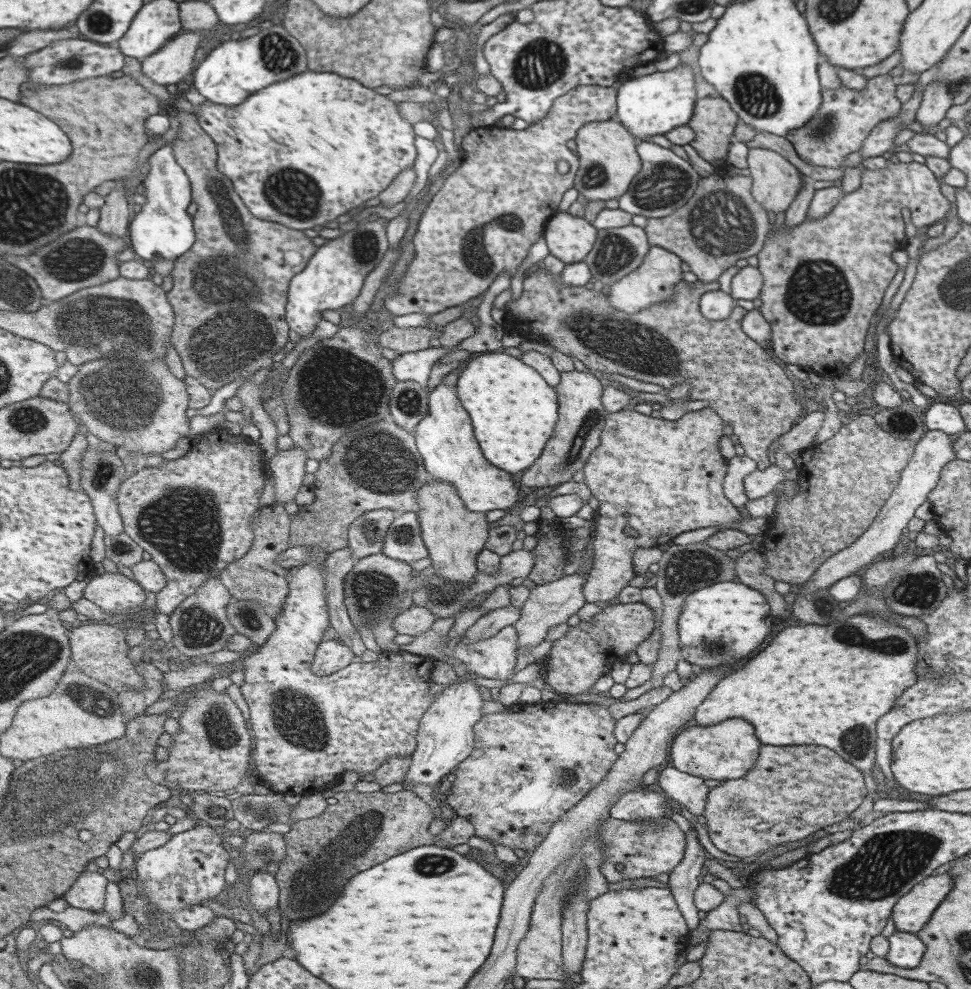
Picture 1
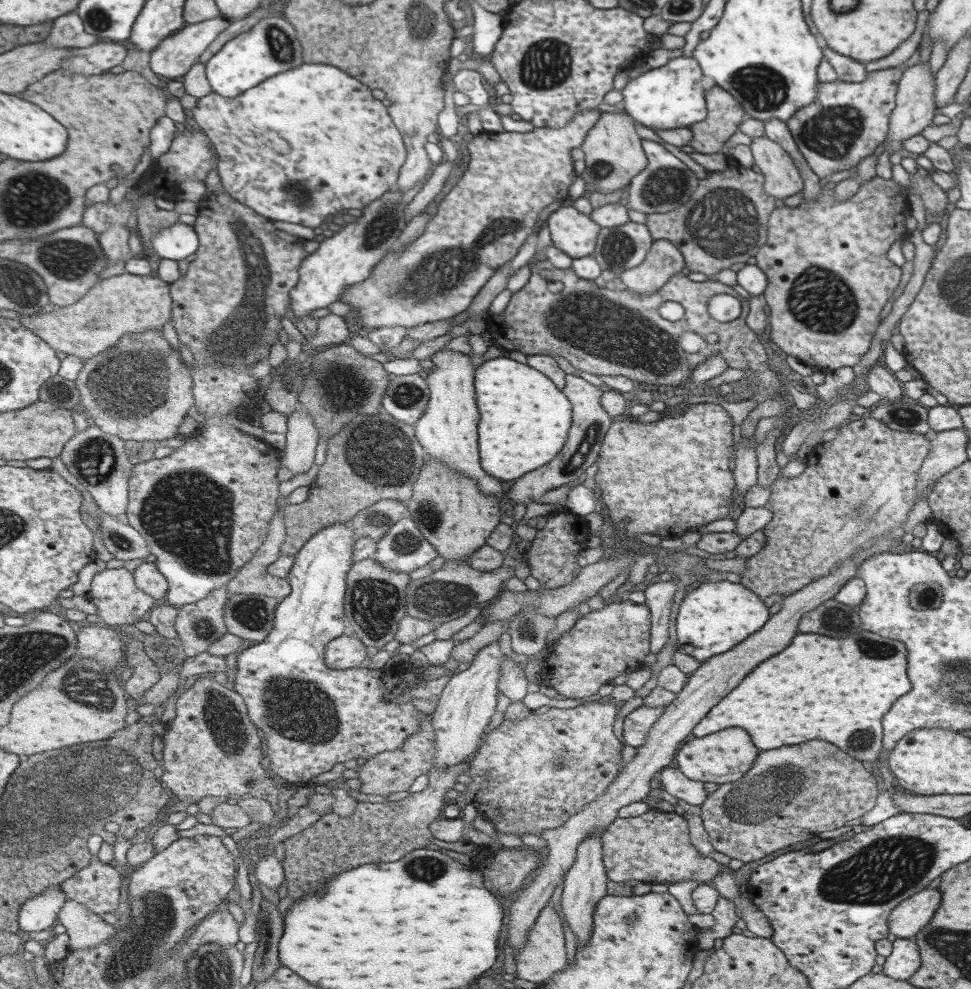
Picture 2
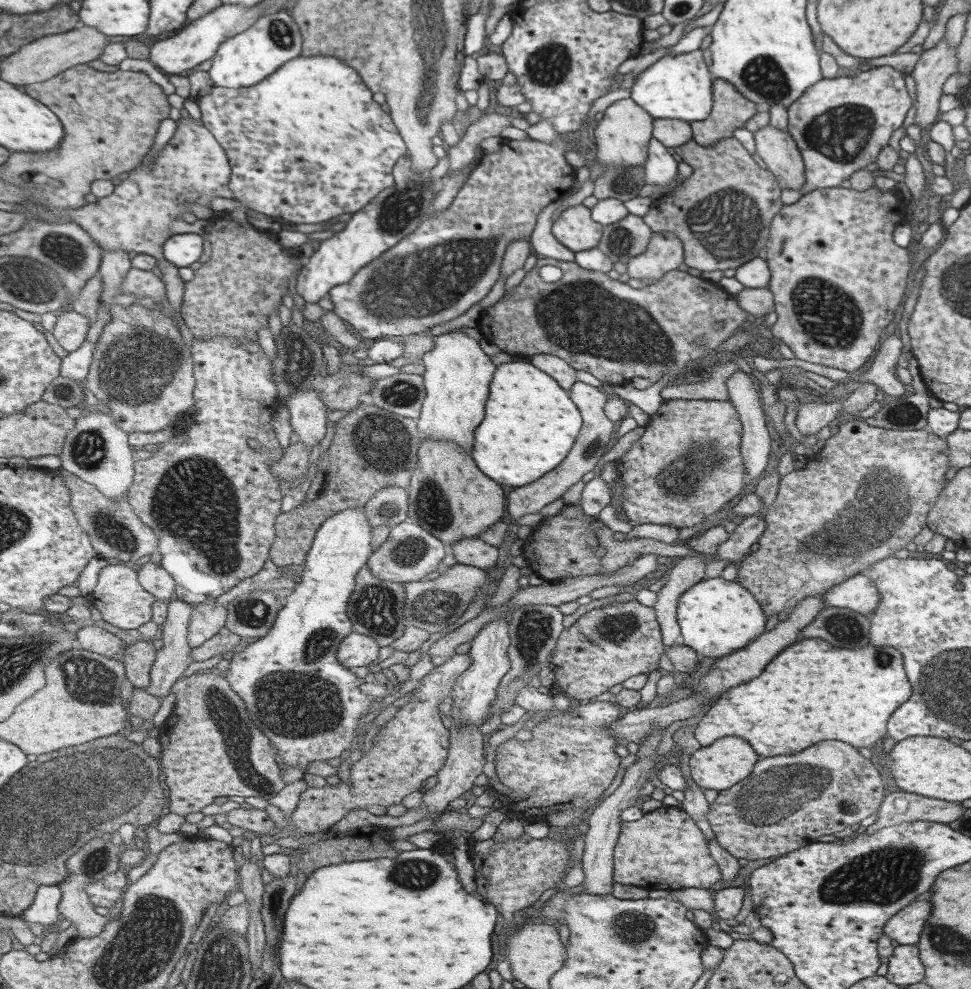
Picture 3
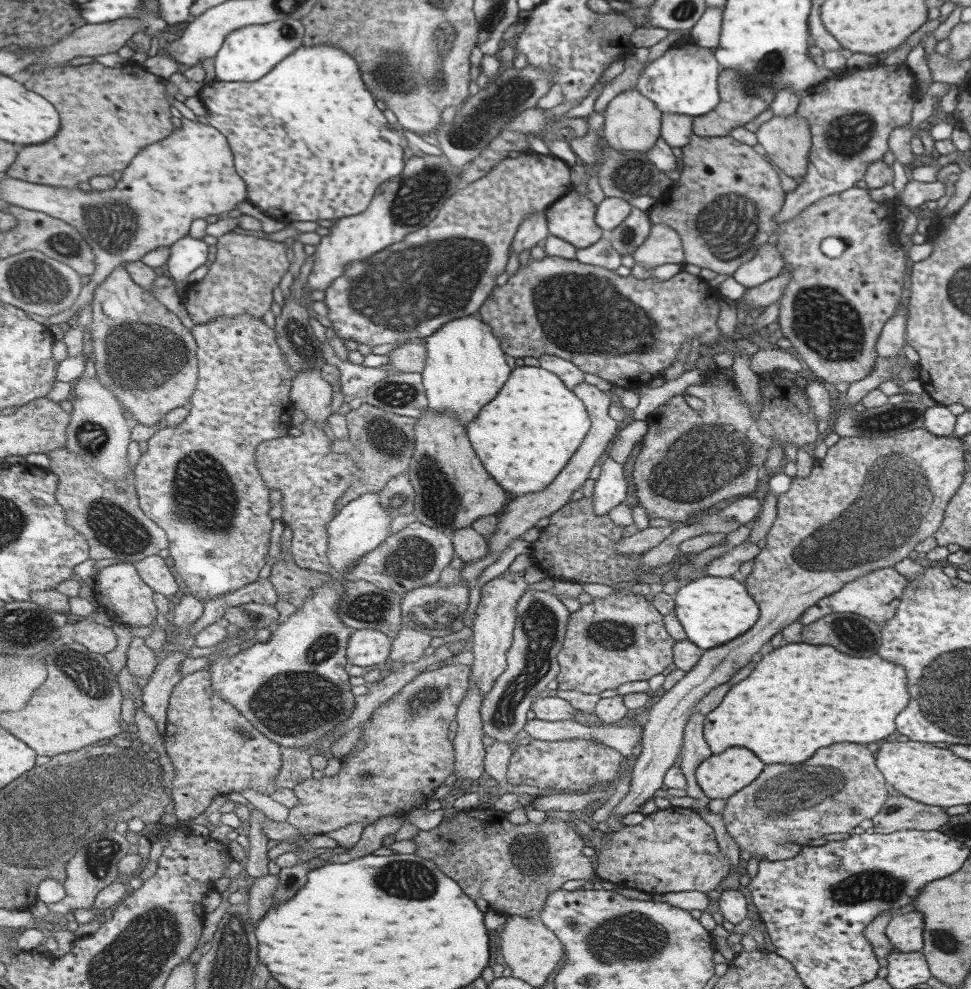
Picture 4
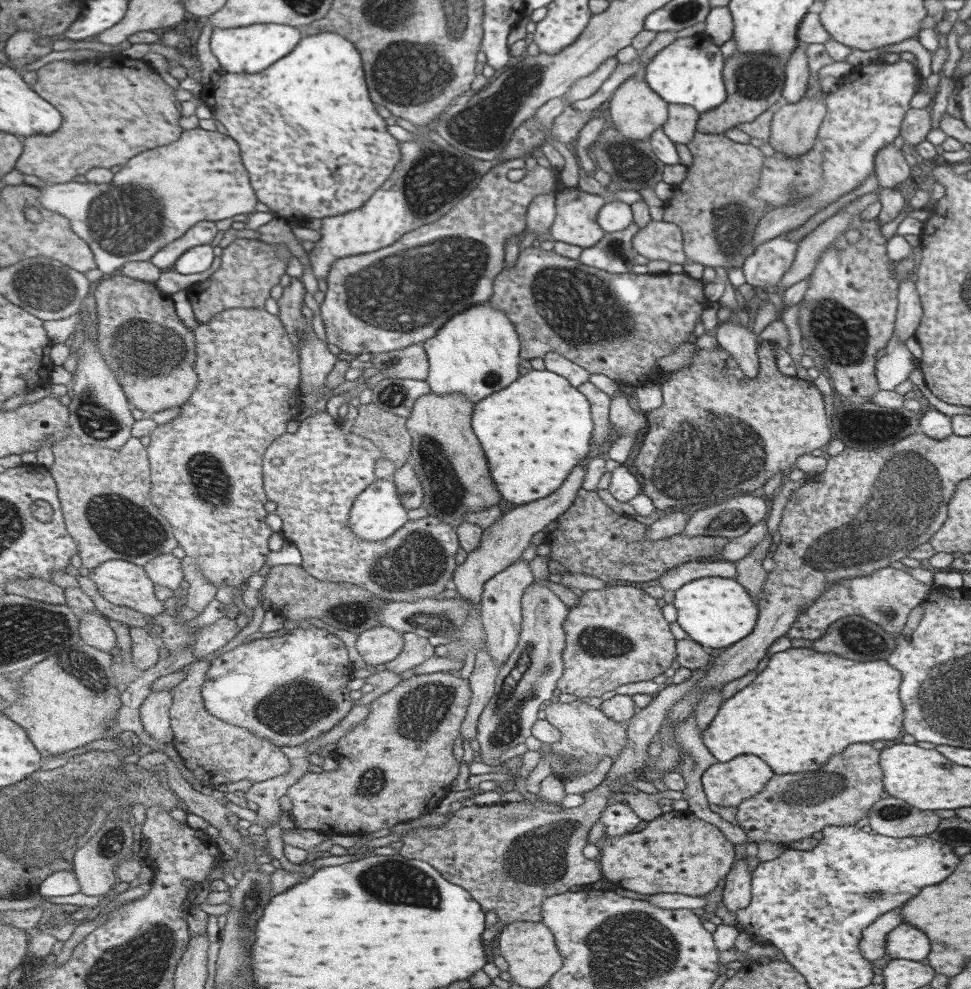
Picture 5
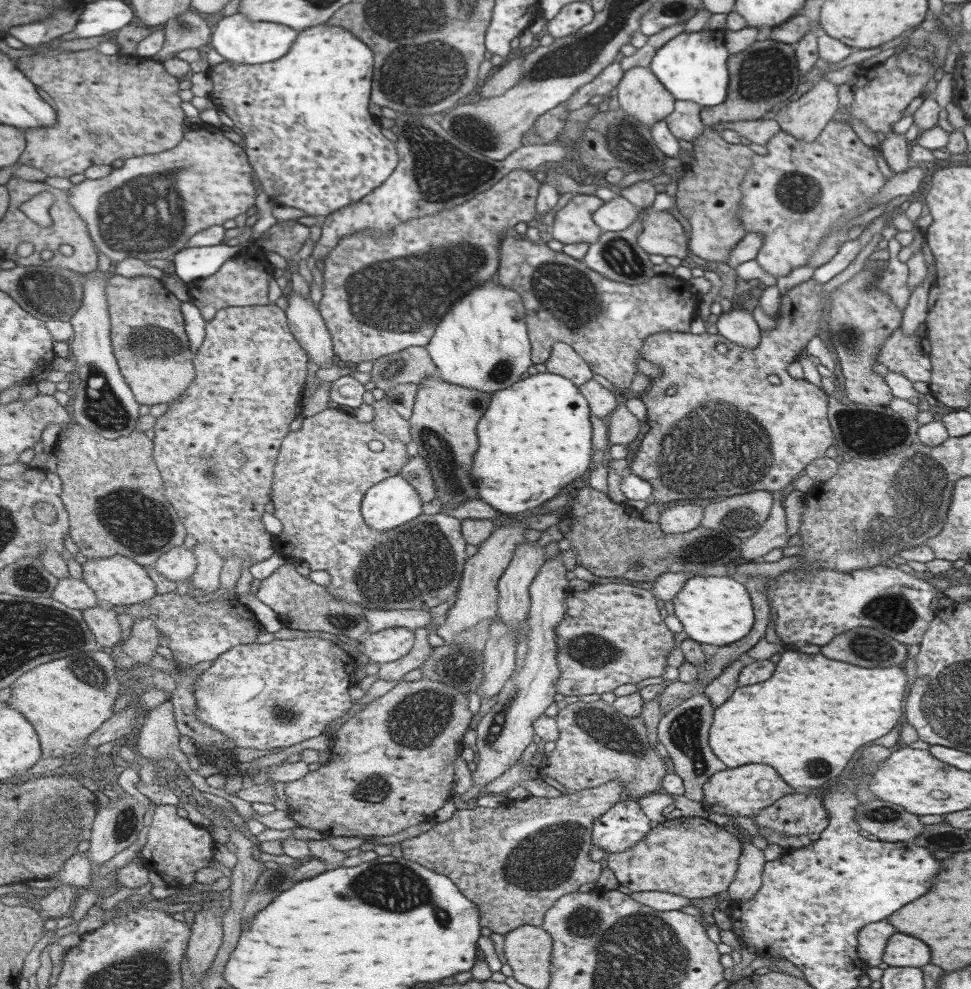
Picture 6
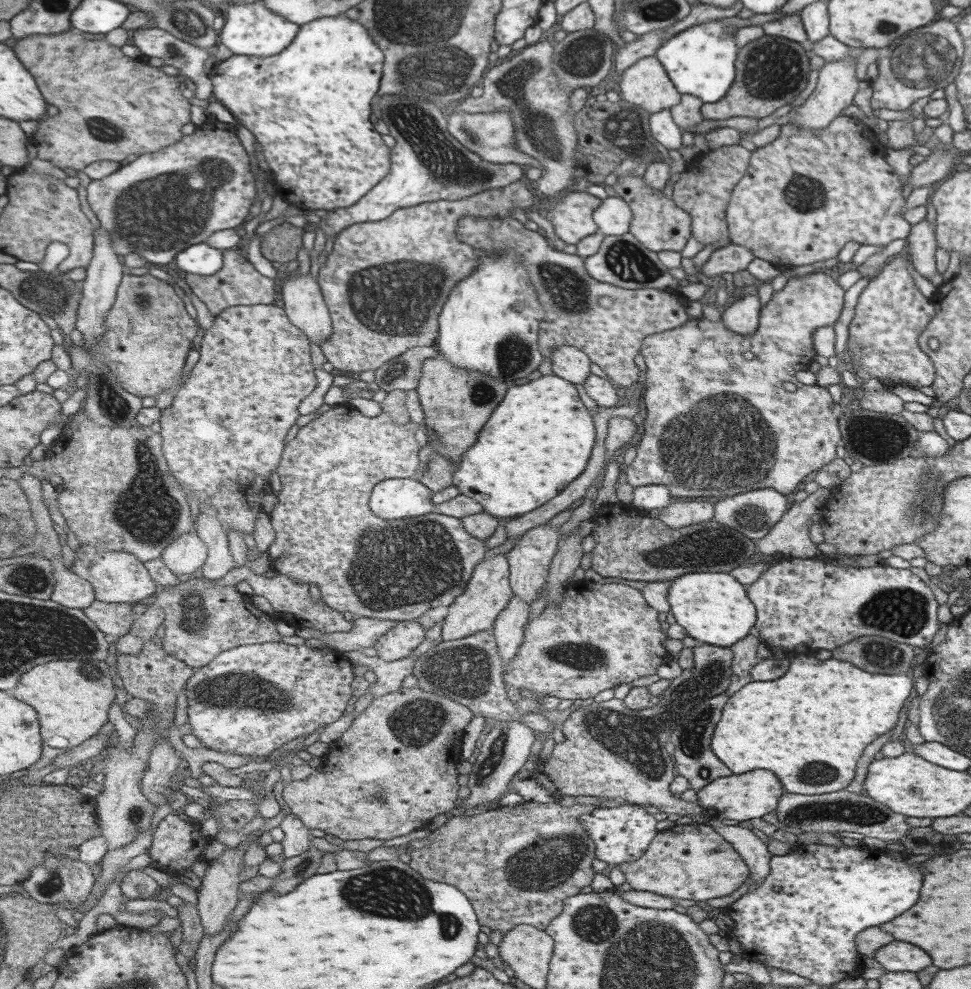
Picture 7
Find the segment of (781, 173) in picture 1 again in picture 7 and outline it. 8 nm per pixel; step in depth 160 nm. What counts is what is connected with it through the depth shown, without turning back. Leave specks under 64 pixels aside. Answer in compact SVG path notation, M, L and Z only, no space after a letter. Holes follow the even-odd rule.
M852 51L847 57L824 63L823 67L815 72L815 88L801 105L793 108L795 113L789 123L811 130L822 129L829 125L835 117L838 117L839 112L841 112L845 106L852 104L851 100L853 100L853 96L855 96L855 92L857 92L857 86L859 86L857 78L855 78L856 60L857 56L855 56L855 51Z

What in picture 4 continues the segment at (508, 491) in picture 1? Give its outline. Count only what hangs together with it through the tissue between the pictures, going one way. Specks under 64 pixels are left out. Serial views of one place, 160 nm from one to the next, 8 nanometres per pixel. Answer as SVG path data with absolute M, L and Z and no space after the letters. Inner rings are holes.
M470 315L443 325L438 333L425 340L428 351L426 367L422 372L429 409L451 413L467 426L483 404L493 400L511 368L505 364L501 340L480 316Z

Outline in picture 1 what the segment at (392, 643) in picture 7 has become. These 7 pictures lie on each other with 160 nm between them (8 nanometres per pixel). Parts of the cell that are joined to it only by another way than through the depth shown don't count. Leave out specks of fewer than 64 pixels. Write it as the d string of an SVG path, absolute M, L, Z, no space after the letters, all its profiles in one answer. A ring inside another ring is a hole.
M323 640L312 662L312 670L316 675L329 676L347 668L358 659L355 652L342 641Z

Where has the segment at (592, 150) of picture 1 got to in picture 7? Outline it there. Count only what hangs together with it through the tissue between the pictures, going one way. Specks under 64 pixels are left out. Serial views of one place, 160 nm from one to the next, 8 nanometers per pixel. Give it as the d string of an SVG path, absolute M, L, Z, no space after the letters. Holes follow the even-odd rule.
M654 54L637 59L625 68L618 83L620 98L649 114L671 108L681 100L679 91Z

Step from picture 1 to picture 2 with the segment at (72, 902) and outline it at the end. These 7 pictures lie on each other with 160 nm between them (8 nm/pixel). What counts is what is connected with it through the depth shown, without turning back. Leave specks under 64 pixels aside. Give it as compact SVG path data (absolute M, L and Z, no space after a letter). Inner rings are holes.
M91 835L91 854L95 854L95 858L91 858L91 866L84 867L79 874L61 884L67 901L81 902L100 915L113 913L119 908L123 886L122 869L103 864L97 857L103 840L99 835Z

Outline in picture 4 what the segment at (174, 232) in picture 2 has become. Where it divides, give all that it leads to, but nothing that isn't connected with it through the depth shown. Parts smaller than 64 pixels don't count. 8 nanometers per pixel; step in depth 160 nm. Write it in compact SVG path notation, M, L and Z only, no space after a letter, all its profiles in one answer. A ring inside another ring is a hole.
M186 236L171 246L171 258L164 269L178 291L187 292L189 276L203 265L211 263L209 253L217 254L217 245L209 245L202 239Z

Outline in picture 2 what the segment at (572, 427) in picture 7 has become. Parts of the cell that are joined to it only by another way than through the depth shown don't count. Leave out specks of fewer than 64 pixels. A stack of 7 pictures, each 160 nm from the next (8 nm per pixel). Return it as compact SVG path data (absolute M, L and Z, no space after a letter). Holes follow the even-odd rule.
M507 356L483 361L475 369L475 392L479 394L479 454L483 454L483 470L493 478L515 480L525 472L547 464L561 450L571 424L571 404L567 398L534 367L521 364Z

